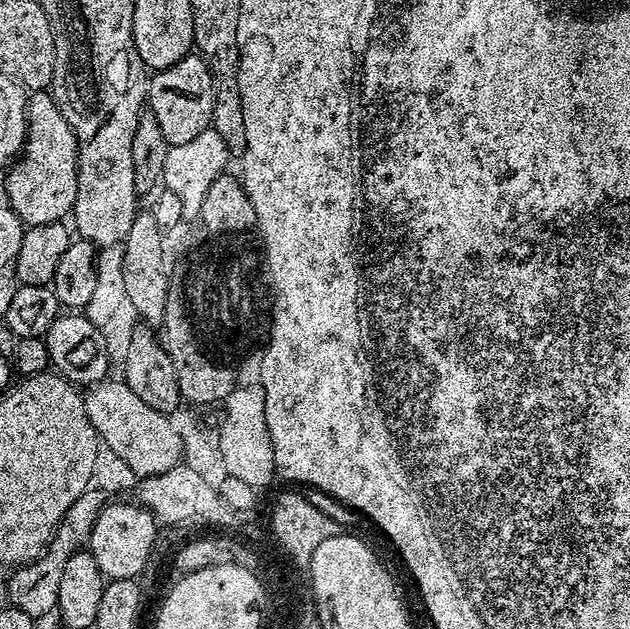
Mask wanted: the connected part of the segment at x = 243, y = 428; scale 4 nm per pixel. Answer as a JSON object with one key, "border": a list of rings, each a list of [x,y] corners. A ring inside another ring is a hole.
{"border":[[[241,383],[229,395],[222,410],[228,414],[228,420],[218,425],[220,435],[221,458],[225,470],[230,476],[240,478],[247,485],[264,490],[277,475],[275,456],[272,453],[270,430],[266,426],[266,398],[259,383]]]}

